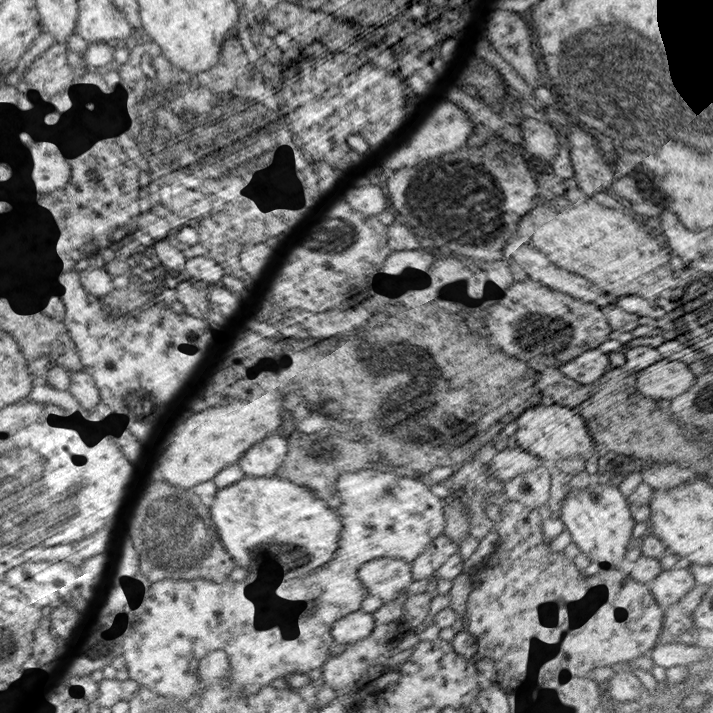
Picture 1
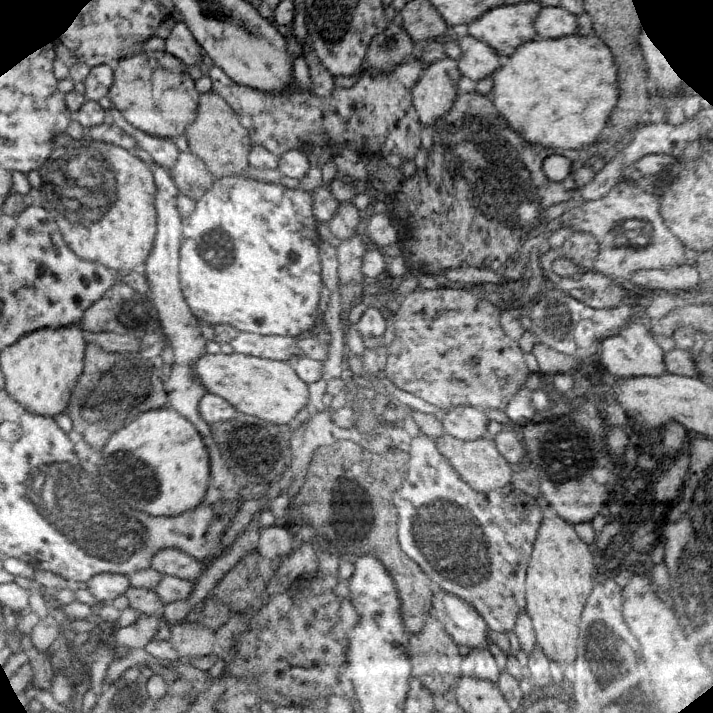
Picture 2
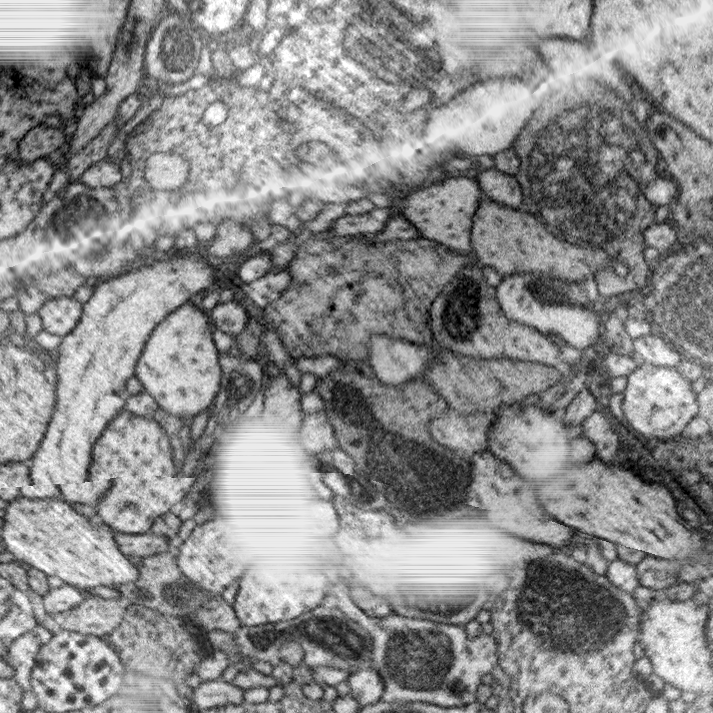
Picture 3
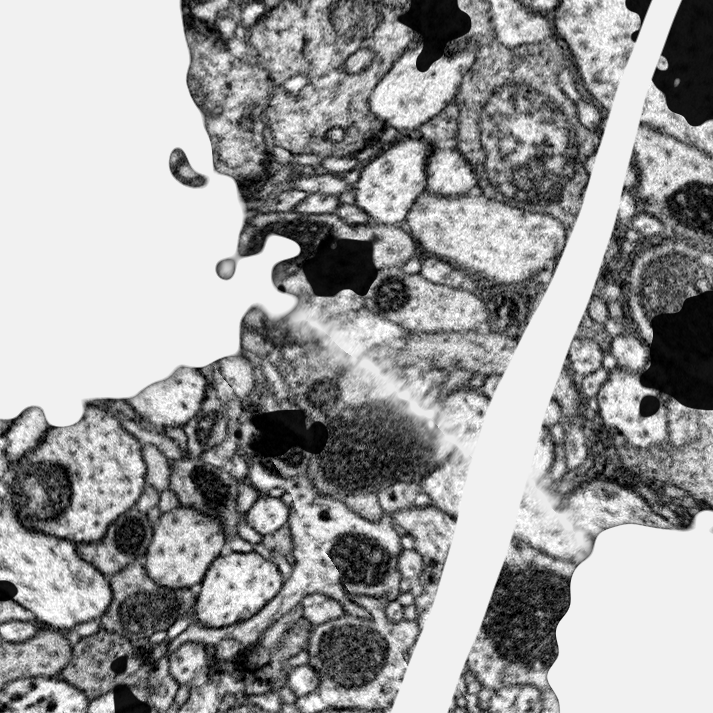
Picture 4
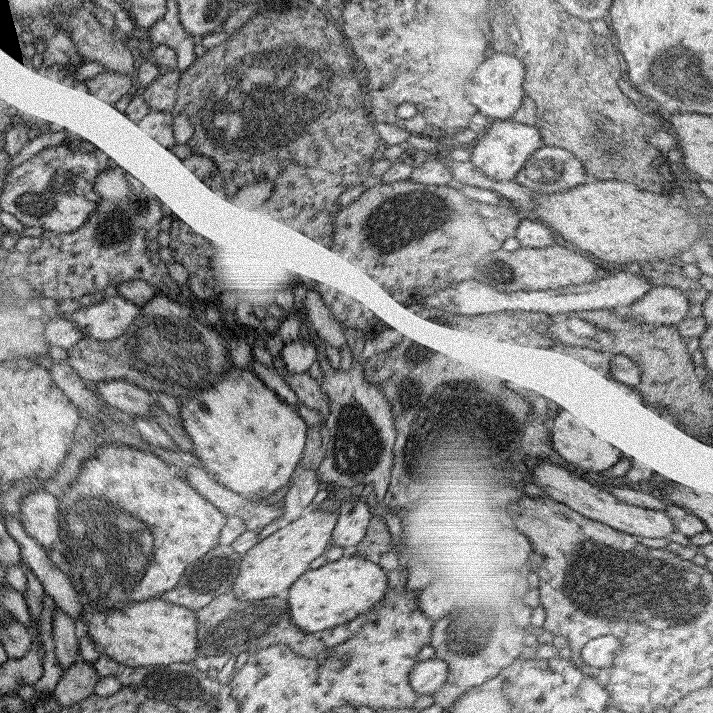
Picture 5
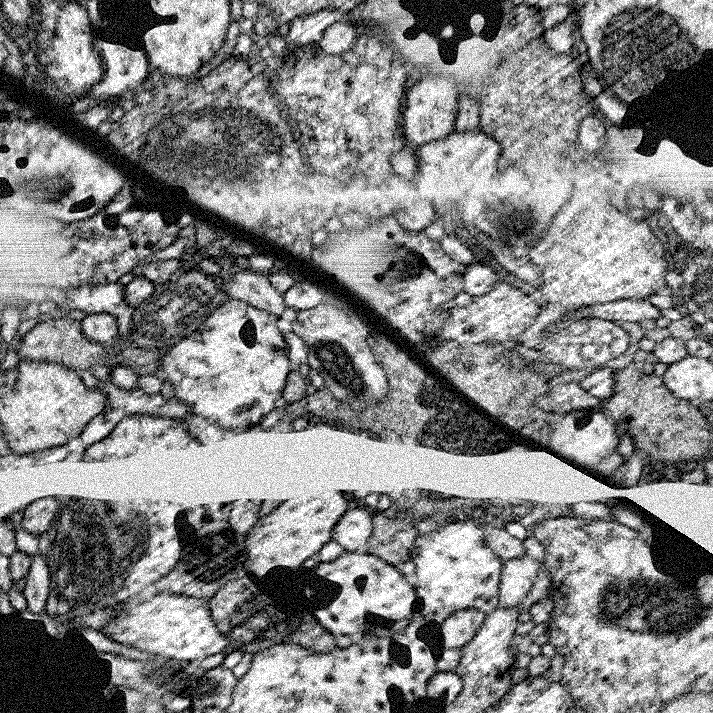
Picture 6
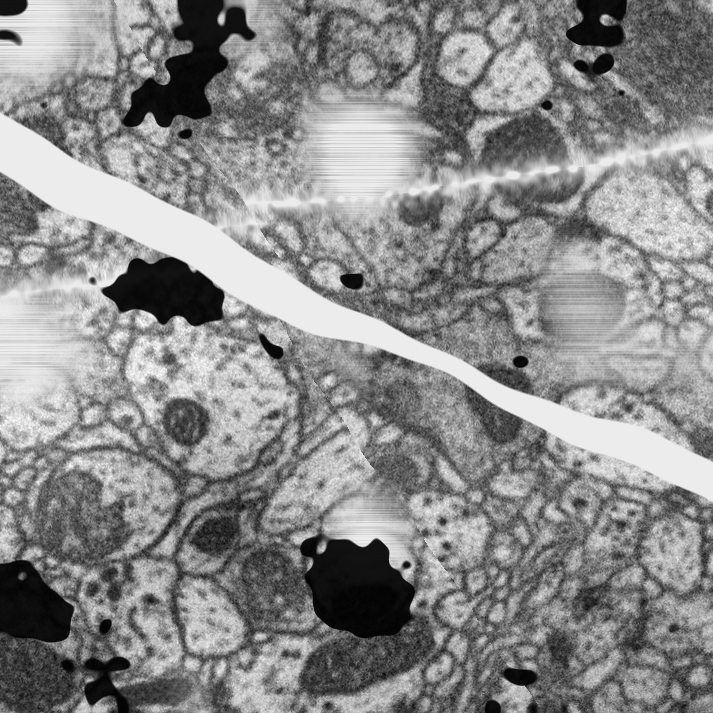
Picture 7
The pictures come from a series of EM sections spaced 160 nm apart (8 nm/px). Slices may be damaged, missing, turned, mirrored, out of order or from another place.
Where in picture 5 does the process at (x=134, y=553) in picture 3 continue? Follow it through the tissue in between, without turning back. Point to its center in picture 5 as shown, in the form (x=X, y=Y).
(x=211, y=577)

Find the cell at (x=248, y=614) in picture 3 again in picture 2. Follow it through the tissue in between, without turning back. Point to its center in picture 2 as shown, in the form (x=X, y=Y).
(x=150, y=459)

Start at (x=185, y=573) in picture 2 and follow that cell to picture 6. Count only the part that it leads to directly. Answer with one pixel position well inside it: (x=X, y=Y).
(x=459, y=629)

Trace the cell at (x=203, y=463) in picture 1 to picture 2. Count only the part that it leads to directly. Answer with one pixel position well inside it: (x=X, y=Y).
(x=268, y=388)

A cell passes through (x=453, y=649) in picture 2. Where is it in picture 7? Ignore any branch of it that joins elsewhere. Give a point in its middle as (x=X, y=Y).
(x=641, y=375)

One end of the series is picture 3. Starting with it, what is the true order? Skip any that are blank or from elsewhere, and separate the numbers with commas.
3, 4, 5, 6, 1, 7, 2

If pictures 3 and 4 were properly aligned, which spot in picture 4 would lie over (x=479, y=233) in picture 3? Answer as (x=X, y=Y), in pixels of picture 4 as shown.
(x=406, y=215)

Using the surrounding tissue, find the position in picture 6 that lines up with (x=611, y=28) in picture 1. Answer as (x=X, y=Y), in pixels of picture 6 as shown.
(x=639, y=6)

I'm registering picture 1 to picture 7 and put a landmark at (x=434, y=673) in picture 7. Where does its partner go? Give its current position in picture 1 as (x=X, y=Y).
(x=355, y=637)

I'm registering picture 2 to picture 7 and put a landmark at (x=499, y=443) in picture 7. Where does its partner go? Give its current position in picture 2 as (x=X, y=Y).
(x=325, y=524)

